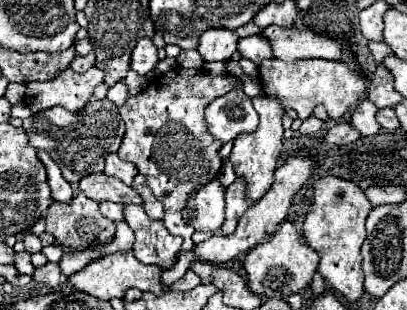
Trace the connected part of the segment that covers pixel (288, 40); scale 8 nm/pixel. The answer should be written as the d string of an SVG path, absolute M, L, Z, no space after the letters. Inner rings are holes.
M267 26L261 30L273 48L273 56L279 60L299 60L299 58L325 58L325 60L339 60L341 46L331 38L319 36L311 30L297 30L297 28L279 28Z

